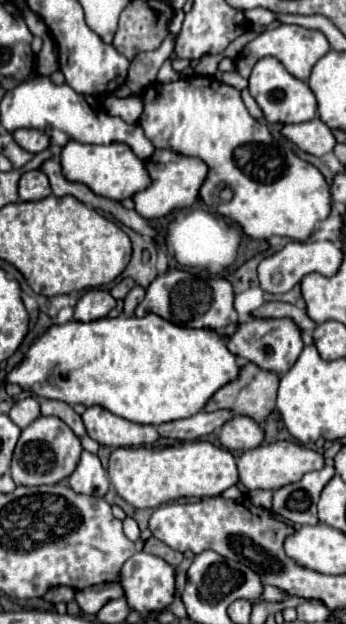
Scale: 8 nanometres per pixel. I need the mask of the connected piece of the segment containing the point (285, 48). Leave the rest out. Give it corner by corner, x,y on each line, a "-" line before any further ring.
277,25
277,27
269,29
269,31
259,33
253,41
249,41
249,43
245,45
245,49
237,55
235,65
237,65
237,73
247,79
249,73
251,73
251,69
253,69
253,65
255,65
261,57
273,55
273,57
277,57
277,59
285,65
285,69
287,69
291,75
295,75
295,77
301,79
301,81
307,81
307,79
309,79
309,73
311,73
311,69
313,69
313,65
315,65
327,51
329,51
329,43
327,43
327,39
325,39
323,33
311,31
311,29
305,29
305,27
299,27
299,25

